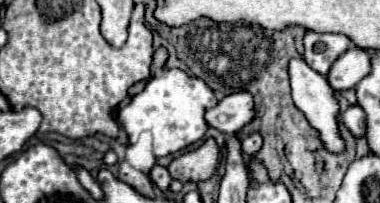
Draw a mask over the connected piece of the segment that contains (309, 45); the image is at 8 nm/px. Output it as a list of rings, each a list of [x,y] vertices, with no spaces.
[[[307,32],[303,42],[305,42],[305,54],[303,54],[305,62],[323,76],[329,72],[331,64],[353,46],[351,40],[343,34]]]

